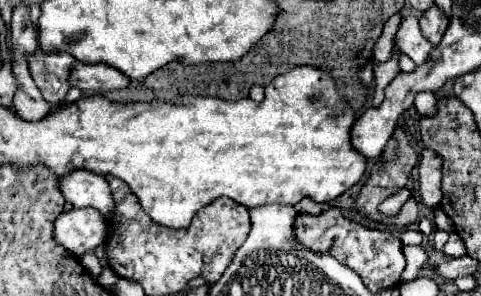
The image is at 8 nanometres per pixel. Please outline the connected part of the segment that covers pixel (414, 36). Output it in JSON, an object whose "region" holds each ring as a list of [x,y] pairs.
{"region":[[[403,18],[397,34],[395,34],[395,44],[399,50],[407,50],[407,56],[417,64],[425,64],[433,52],[433,44],[421,34],[417,18]]]}

